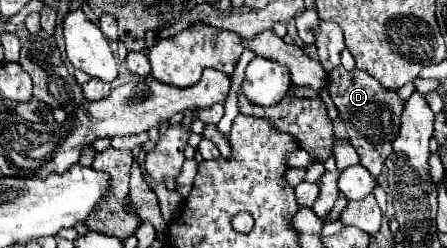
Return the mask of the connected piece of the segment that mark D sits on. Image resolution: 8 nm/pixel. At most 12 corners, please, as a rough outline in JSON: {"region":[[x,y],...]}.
{"region":[[361,69],[329,73],[329,95],[377,179],[403,99]]}

